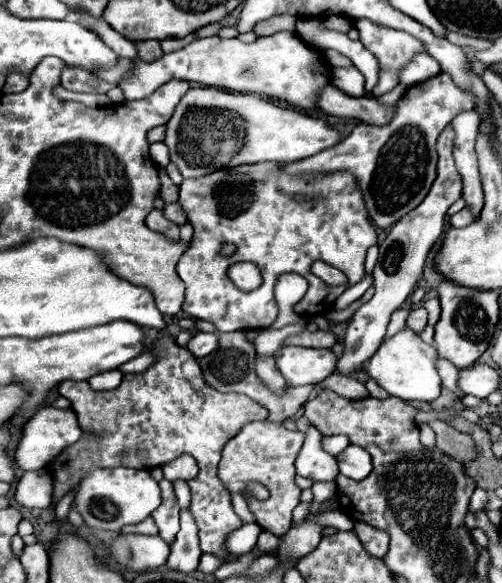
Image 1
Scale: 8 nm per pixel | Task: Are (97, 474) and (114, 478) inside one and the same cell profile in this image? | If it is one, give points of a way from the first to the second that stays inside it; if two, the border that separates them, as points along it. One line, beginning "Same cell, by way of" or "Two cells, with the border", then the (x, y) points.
Same cell, by way of (105, 482)

